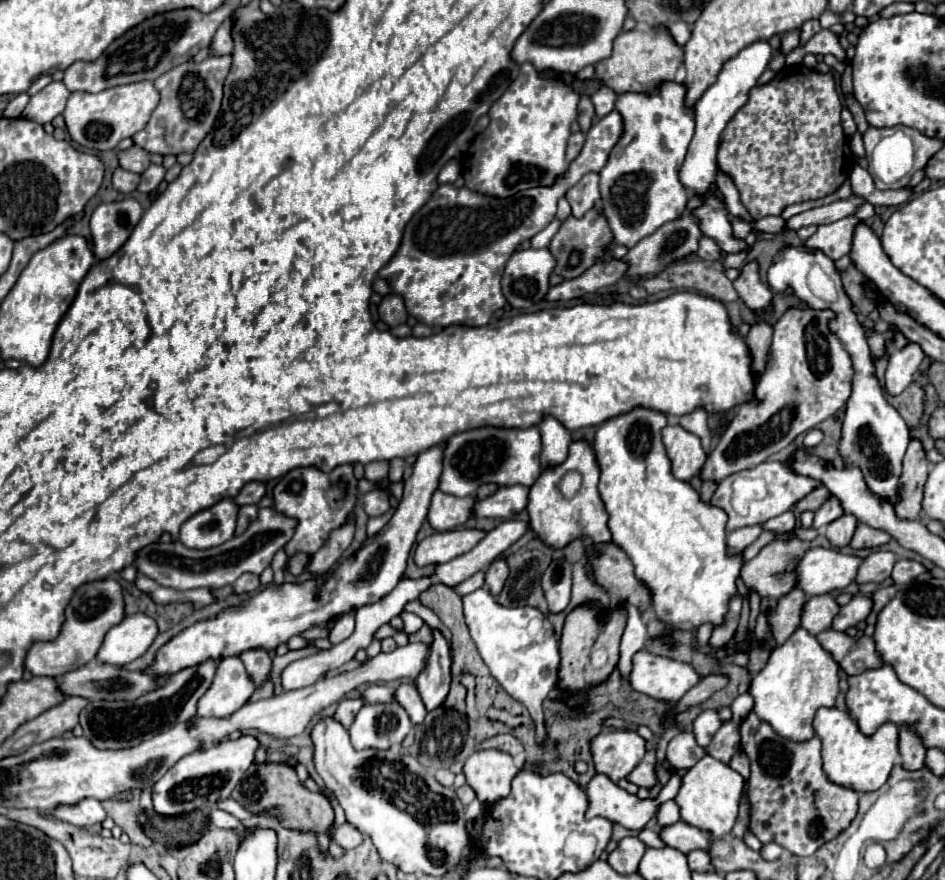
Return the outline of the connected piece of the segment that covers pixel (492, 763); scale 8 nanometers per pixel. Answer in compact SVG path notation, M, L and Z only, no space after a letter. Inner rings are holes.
M498 749L474 753L464 765L466 783L476 791L482 809L490 809L494 803L510 795L510 783L518 771L514 759Z

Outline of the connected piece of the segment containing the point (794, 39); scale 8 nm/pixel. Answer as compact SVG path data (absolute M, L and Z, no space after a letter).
M788 31L788 33L784 33L782 35L782 43L780 43L780 49L778 51L774 51L774 55L778 55L778 53L784 53L784 55L788 55L794 47L798 47L800 45L800 31Z

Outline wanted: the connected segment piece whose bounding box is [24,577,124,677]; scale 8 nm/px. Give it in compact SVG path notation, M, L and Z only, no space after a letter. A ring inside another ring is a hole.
M114 577L84 583L76 589L64 613L66 621L60 629L60 635L54 641L36 641L30 647L24 665L32 675L54 677L62 675L62 671L70 671L70 667L78 667L80 663L90 663L96 657L96 651L100 649L108 629L124 619L122 587Z

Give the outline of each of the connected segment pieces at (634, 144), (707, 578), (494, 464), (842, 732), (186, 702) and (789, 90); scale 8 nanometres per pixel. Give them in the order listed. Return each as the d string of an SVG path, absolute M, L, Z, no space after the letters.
M664 81L660 89L644 93L622 93L616 111L622 115L624 131L600 171L602 209L618 245L634 247L664 223L676 219L686 207L688 189L680 183L680 167L694 137L694 107L686 105L686 83Z
M636 407L626 415L618 415L602 423L592 441L598 465L600 465L600 483L598 491L608 513L608 527L612 541L618 543L630 561L634 563L636 577L644 581L650 591L650 603L656 617L666 623L680 627L690 623L700 627L712 623L720 627L726 619L730 599L738 593L736 581L742 571L742 553L730 555L726 543L726 521L728 515L710 503L704 503L700 493L692 489L688 481L680 481L672 475L672 463L666 455L660 431L666 425L666 415Z
M480 427L474 431L462 431L444 441L442 475L438 489L454 497L466 497L474 495L482 483L530 487L538 475L540 475L540 433L536 427L528 429Z
M820 707L814 715L816 735L822 739L822 761L824 771L832 783L850 787L854 791L866 793L880 789L894 763L898 761L898 725L882 723L874 735L864 735L858 729L858 723L852 719L848 711L840 711L838 707Z
M206 659L200 665L180 669L170 677L170 683L166 683L166 687L150 691L134 701L90 701L80 711L84 737L96 749L130 749L178 723L190 721L196 715L198 699L210 689L220 661L222 659Z
M802 63L784 67L770 83L758 85L748 93L748 103L730 119L722 133L718 165L732 177L740 191L740 199L754 221L768 215L780 215L782 209L792 203L822 199L848 179L854 167L854 155L840 125L840 111L842 103L836 93L834 75L808 69Z

